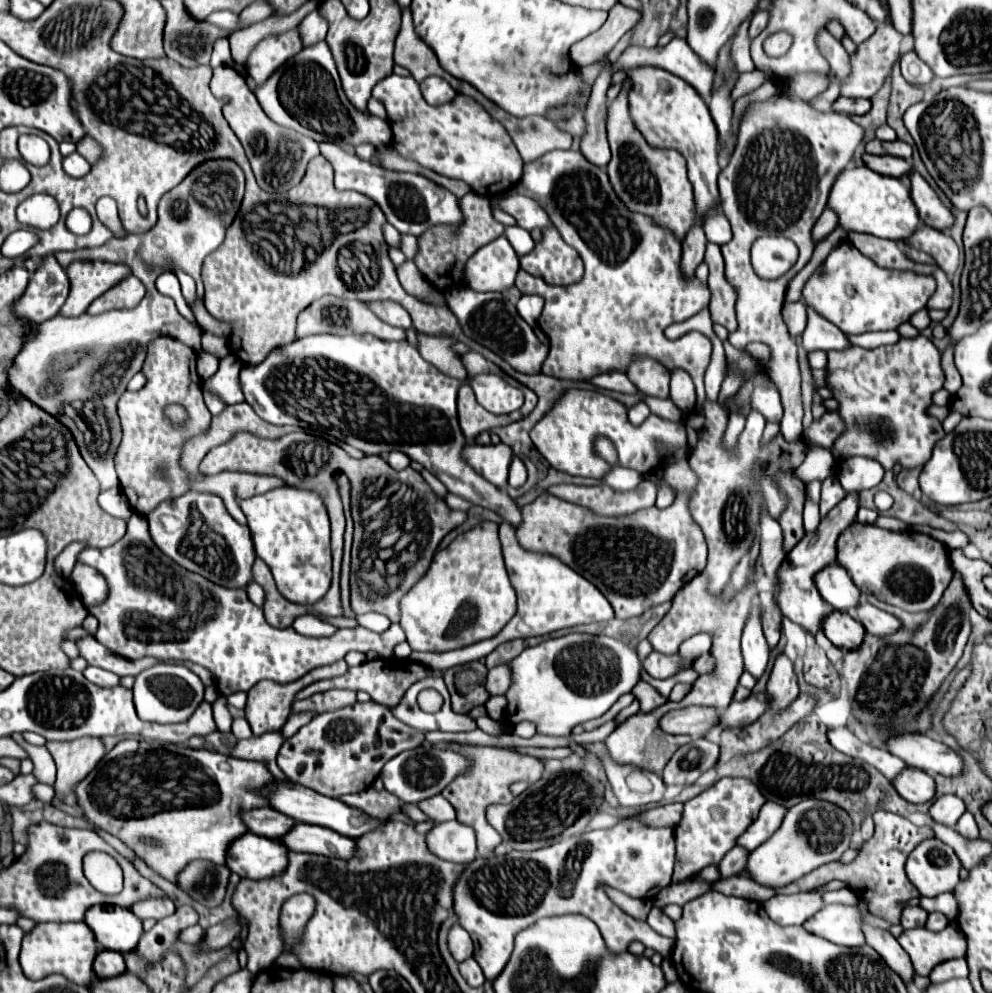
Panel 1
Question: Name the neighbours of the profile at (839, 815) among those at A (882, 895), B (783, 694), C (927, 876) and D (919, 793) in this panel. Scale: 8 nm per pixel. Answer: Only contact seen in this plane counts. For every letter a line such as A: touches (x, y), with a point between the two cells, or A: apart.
A: touches (807, 874)
B: apart
C: apart
D: apart

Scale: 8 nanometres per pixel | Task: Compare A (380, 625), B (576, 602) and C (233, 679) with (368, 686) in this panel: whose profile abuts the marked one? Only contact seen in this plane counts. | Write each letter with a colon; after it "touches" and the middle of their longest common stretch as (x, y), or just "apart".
A: apart
B: touches (426, 665)
C: touches (383, 657)

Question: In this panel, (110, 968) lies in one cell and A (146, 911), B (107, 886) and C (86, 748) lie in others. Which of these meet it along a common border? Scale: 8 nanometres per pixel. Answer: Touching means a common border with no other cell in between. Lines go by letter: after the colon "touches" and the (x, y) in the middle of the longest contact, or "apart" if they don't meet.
A: apart
B: apart
C: apart

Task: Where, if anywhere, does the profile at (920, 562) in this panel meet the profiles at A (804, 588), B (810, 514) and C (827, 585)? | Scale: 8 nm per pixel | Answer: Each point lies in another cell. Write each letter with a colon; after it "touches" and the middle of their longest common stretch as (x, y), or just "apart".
A: touches (839, 536)
B: apart
C: touches (851, 578)

